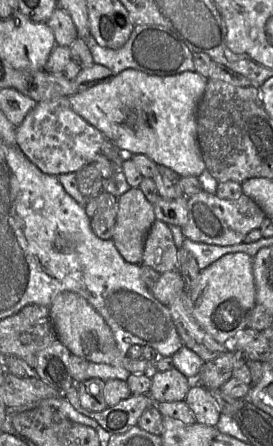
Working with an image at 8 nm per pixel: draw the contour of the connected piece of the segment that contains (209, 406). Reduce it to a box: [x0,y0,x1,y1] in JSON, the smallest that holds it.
[184,383,221,426]

